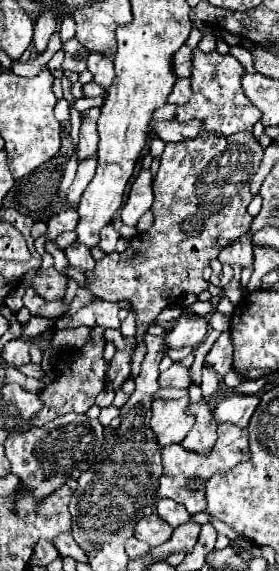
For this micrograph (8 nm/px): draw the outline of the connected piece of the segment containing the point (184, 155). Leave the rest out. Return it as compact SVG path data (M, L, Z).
M201 132L197 138L167 144L153 180L153 226L145 234L133 236L125 252L105 254L91 272L85 272L87 290L93 296L103 300L127 300L137 312L137 344L131 354L131 380L141 372L141 362L147 352L143 338L159 310L177 304L177 300L189 292L201 294L207 288L201 276L203 268L215 260L225 246L249 232L249 182L261 158L263 148L253 134L219 138L217 134Z

